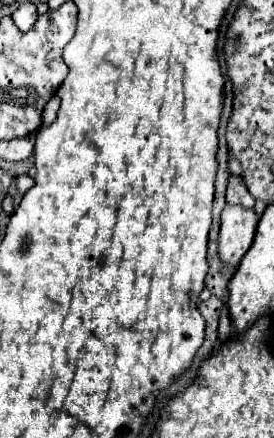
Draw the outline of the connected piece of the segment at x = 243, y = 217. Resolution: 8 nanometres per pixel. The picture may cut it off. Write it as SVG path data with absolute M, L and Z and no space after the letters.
M225 206L221 214L221 232L219 232L219 256L231 264L239 266L245 252L251 248L257 228L255 210L243 206Z

